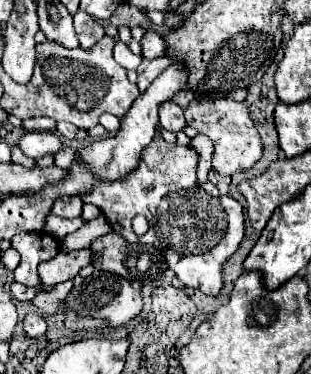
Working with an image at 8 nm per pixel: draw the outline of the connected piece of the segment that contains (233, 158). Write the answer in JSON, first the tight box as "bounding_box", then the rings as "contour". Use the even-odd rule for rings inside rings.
{"bounding_box":[185,98,261,174],"contour":[[[203,98],[195,100],[189,104],[185,110],[185,118],[189,126],[197,128],[201,134],[211,138],[213,142],[213,170],[219,174],[235,174],[235,172],[245,172],[249,170],[259,158],[261,158],[261,138],[257,132],[257,126],[251,118],[251,112],[243,102],[235,102],[229,98]]]}

